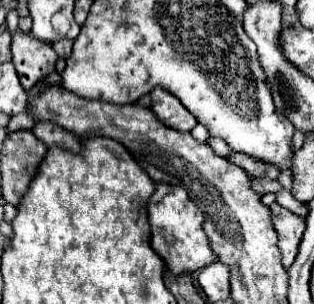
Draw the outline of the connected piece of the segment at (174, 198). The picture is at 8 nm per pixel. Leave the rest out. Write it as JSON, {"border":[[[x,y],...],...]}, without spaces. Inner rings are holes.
{"border":[[[155,183],[155,191],[147,201],[147,215],[151,225],[151,247],[175,273],[183,273],[183,271],[193,273],[217,259],[215,253],[211,251],[209,237],[203,231],[203,213],[189,199],[183,187]]]}

